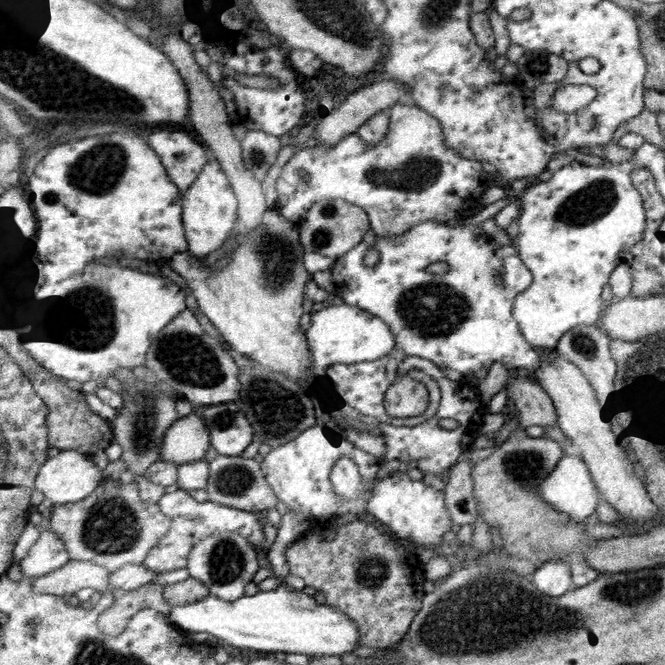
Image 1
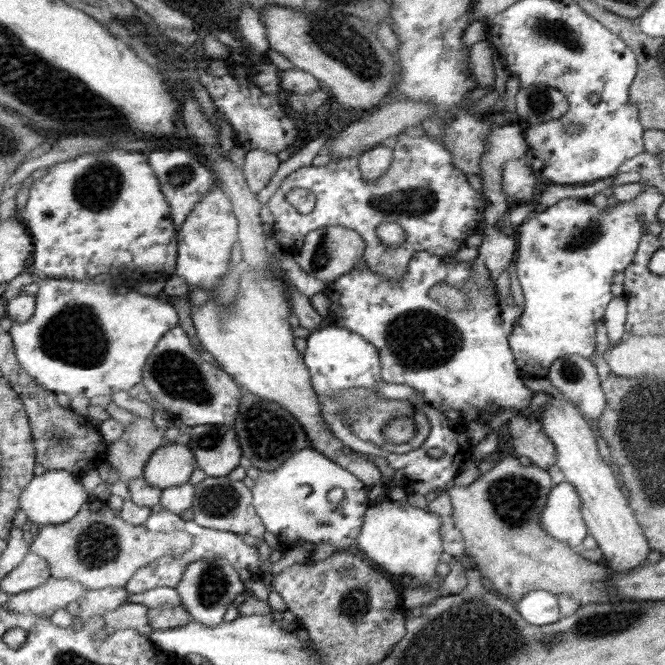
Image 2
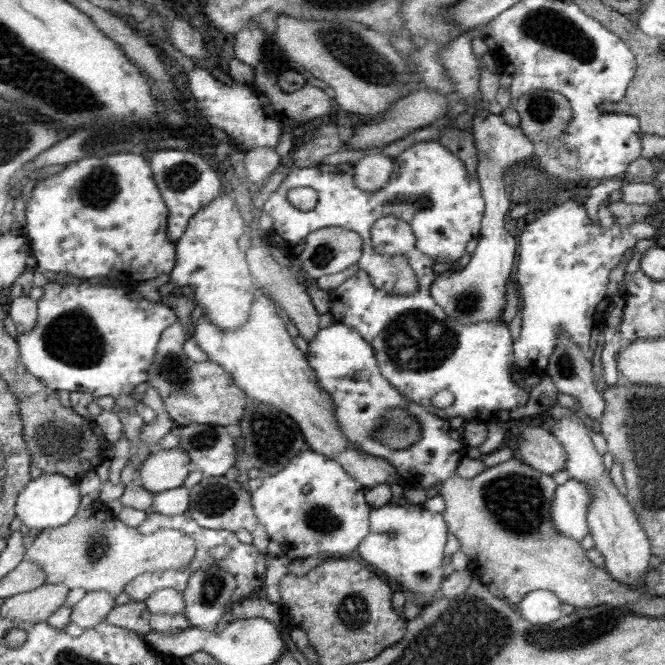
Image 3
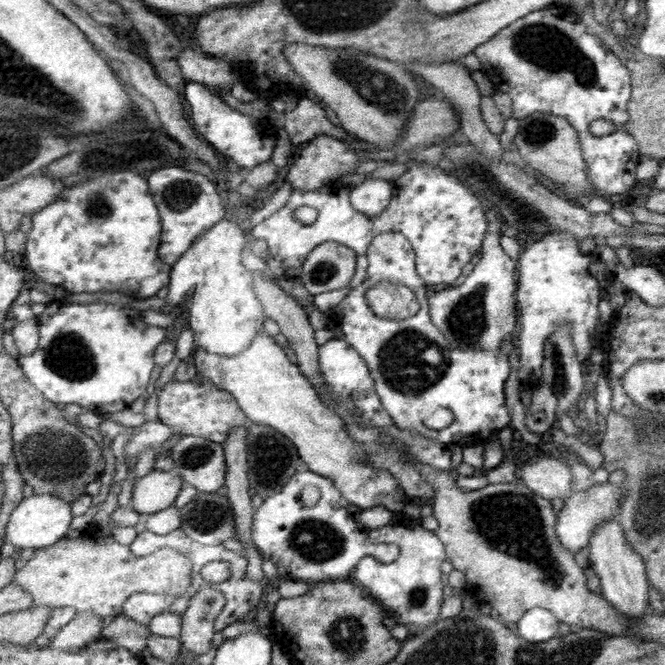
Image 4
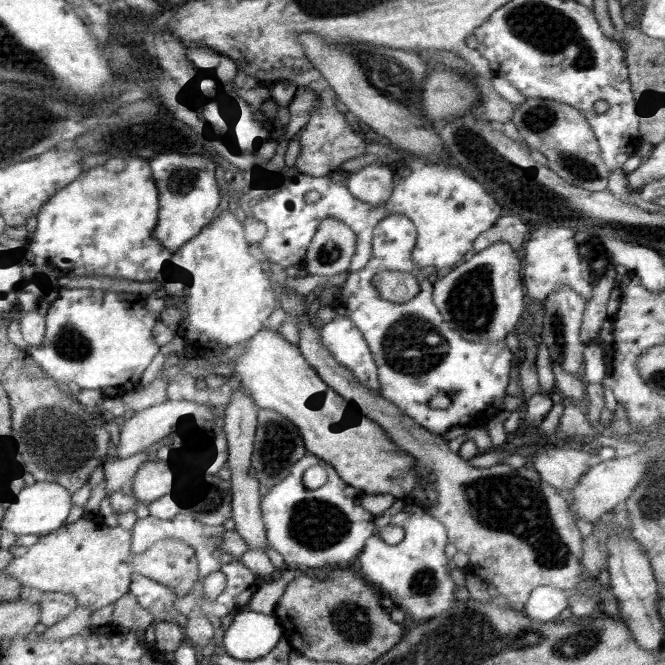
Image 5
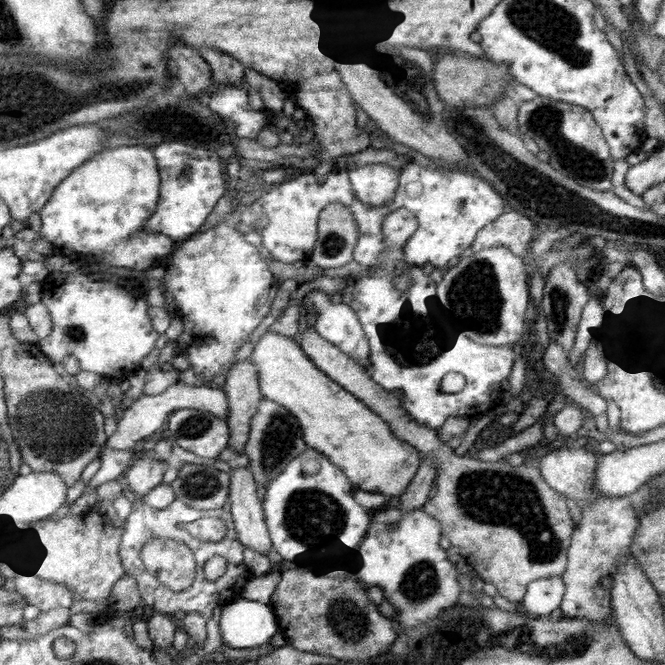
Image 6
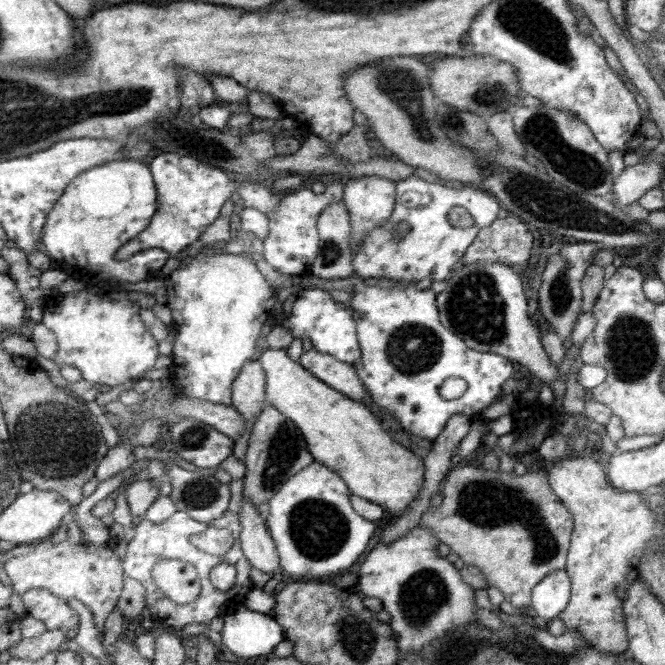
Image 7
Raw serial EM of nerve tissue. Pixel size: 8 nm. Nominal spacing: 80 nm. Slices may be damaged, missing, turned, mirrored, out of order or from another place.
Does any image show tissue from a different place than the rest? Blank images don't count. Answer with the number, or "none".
none

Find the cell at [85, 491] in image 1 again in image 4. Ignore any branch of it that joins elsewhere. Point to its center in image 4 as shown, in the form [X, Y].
[41, 521]

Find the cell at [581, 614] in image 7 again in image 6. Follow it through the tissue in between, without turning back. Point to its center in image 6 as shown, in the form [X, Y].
[605, 532]

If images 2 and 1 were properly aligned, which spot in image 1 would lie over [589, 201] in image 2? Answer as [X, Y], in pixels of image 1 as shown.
[591, 169]

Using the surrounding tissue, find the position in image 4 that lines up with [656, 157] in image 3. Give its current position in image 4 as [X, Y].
[654, 177]

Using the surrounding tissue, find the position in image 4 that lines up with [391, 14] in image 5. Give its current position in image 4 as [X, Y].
[390, 32]

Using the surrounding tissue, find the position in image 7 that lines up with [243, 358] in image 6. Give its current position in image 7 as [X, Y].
[243, 369]

